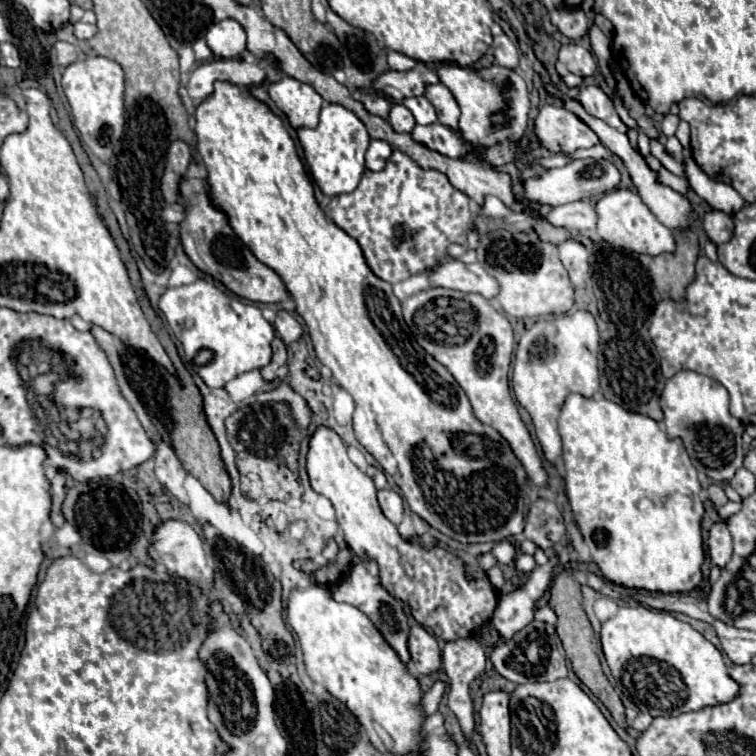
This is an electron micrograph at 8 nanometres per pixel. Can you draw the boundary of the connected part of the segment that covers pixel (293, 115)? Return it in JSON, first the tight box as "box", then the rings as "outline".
{"box":[268,75,324,129],"outline":[[[286,75],[284,79],[270,85],[268,93],[272,101],[284,111],[292,127],[314,129],[318,125],[318,113],[324,99],[314,91],[312,85]]]}

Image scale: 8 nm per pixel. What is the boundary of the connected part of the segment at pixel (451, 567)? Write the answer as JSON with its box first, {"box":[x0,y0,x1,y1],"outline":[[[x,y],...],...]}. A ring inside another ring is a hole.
{"box":[306,429,498,641],"outline":[[[316,429],[310,439],[306,465],[312,489],[332,501],[348,547],[360,559],[372,559],[378,563],[380,585],[392,597],[398,597],[398,601],[408,603],[412,617],[420,625],[432,629],[432,633],[444,641],[456,641],[472,637],[478,627],[492,619],[498,593],[488,577],[468,579],[460,557],[444,547],[424,549],[422,545],[404,539],[396,525],[384,517],[376,499],[374,481],[348,459],[344,441],[332,429]]]}

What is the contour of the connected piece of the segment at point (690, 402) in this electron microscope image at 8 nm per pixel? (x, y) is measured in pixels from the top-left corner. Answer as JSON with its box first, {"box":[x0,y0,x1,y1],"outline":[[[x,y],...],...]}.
{"box":[660,371,744,483],"outline":[[[682,371],[666,381],[660,397],[660,407],[664,413],[664,427],[668,437],[676,439],[678,435],[682,439],[692,459],[692,465],[698,471],[706,473],[716,483],[730,481],[736,469],[742,467],[744,425],[730,415],[726,389],[718,385],[718,381],[706,375],[694,371]]]}

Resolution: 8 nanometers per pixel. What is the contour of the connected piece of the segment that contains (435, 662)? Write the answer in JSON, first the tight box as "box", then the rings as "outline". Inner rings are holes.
{"box":[408,623,442,675],"outline":[[[412,623],[412,627],[410,627],[408,649],[410,649],[410,657],[412,657],[412,665],[408,665],[408,667],[412,673],[430,675],[442,667],[442,655],[440,655],[438,641],[418,623]]]}

